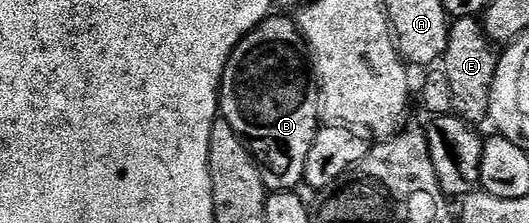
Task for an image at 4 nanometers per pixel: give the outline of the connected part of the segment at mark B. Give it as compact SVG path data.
M271 16L261 22L251 34L242 37L240 44L231 52L222 73L221 117L223 119L226 117L227 124L243 138L239 139L256 163L266 189L270 192L294 192L299 189L298 185L300 187L303 185L308 152L312 148L312 140L320 129L320 121L318 122L320 102L316 97L311 75L310 78L306 75L306 66L308 70L308 62L304 57L306 53L306 41L298 31L297 21L293 17Z

